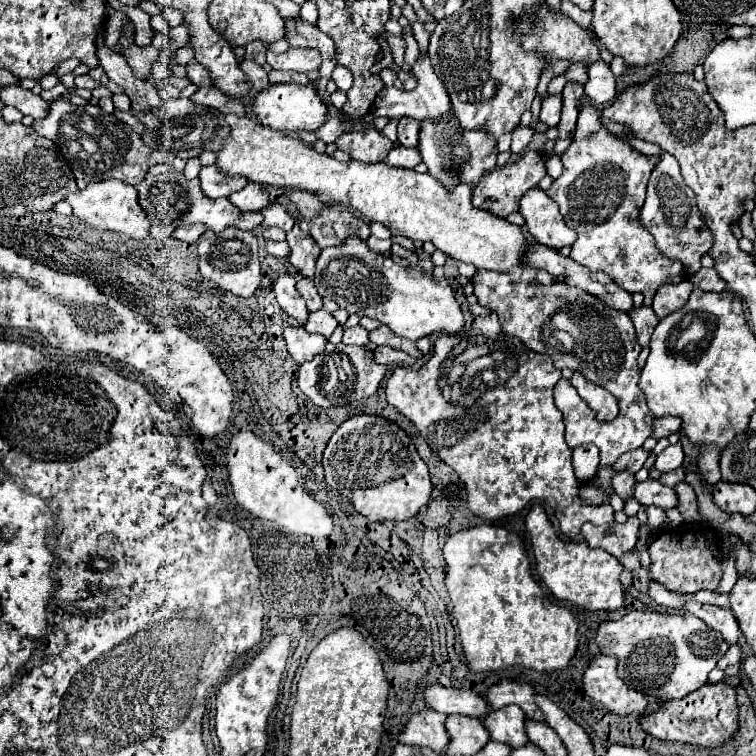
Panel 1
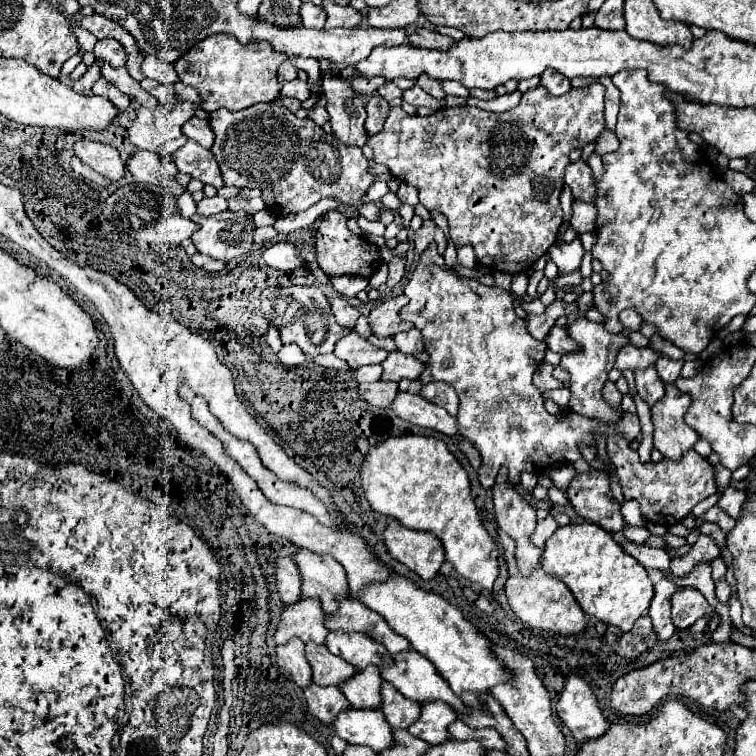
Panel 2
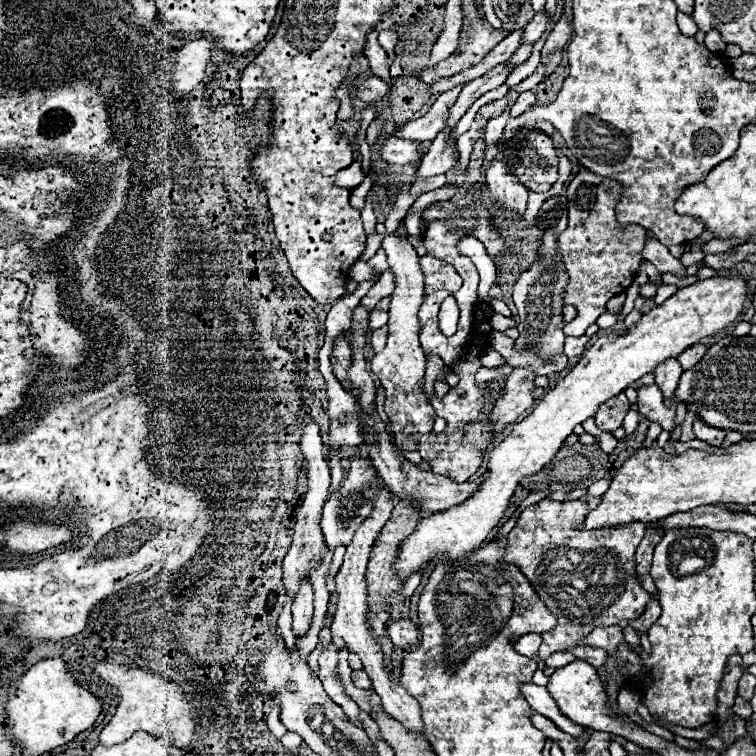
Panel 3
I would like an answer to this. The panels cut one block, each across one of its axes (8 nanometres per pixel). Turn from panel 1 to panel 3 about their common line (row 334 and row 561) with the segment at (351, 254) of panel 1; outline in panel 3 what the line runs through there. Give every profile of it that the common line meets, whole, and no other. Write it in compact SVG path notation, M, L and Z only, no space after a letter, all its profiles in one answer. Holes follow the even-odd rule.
M728 274L724 278L708 278L708 280L700 280L692 286L680 288L678 292L674 292L664 304L652 308L650 312L646 312L636 324L632 324L630 328L626 328L622 334L608 334L596 340L596 344L584 352L582 360L562 378L556 382L556 386L544 396L544 400L534 408L534 412L530 416L526 416L520 424L514 426L512 434L500 442L492 452L490 452L490 462L488 462L488 476L482 482L480 490L464 504L454 506L446 512L434 512L426 518L422 518L416 526L416 532L412 536L408 536L402 544L400 544L400 552L398 552L398 562L394 564L396 574L406 580L412 572L416 572L418 568L428 566L428 562L436 556L440 558L450 558L450 560L458 560L462 558L466 552L476 550L490 534L490 530L494 526L500 524L500 518L504 516L506 508L508 508L508 500L512 498L518 482L526 476L532 476L534 472L538 472L544 464L550 462L550 458L558 452L558 448L564 444L564 440L572 434L574 426L582 424L584 420L592 418L596 414L596 408L600 404L604 404L606 400L610 400L612 396L624 392L632 382L636 382L638 378L642 378L644 374L652 372L658 364L662 364L668 358L676 358L680 352L684 352L686 348L698 344L702 338L712 336L720 330L724 330L728 324L732 324L744 310L744 304L748 300L748 284L744 280L744 276L740 274Z

